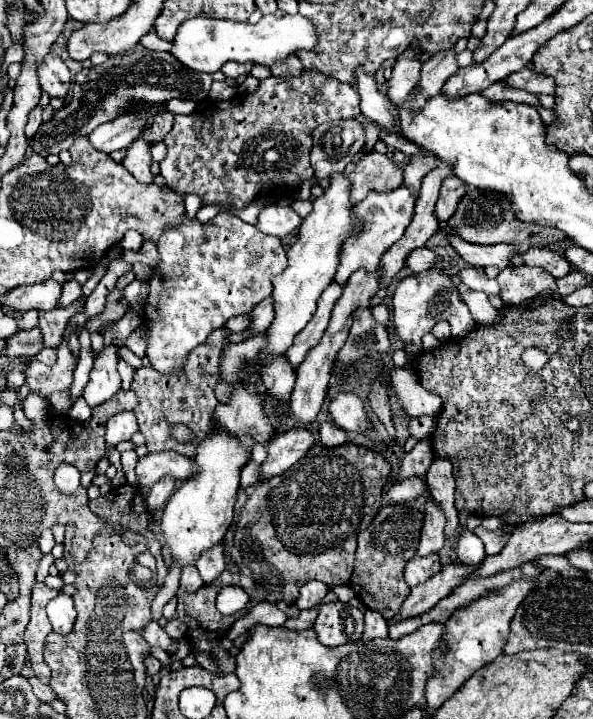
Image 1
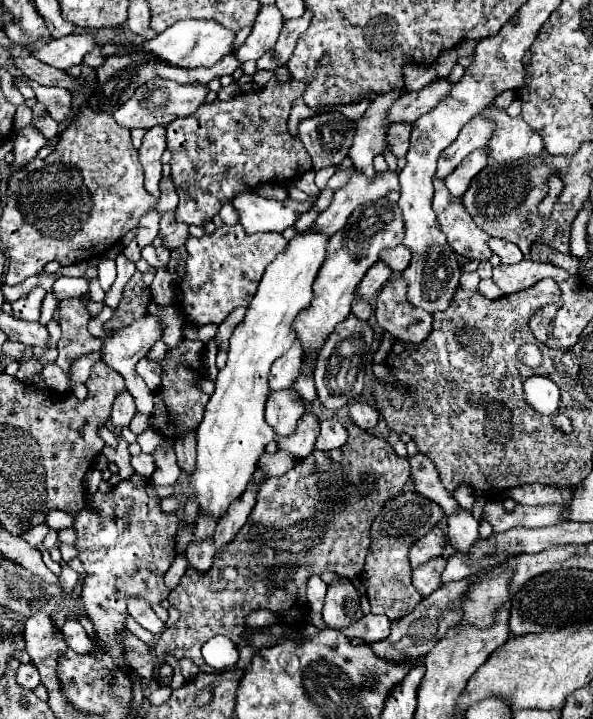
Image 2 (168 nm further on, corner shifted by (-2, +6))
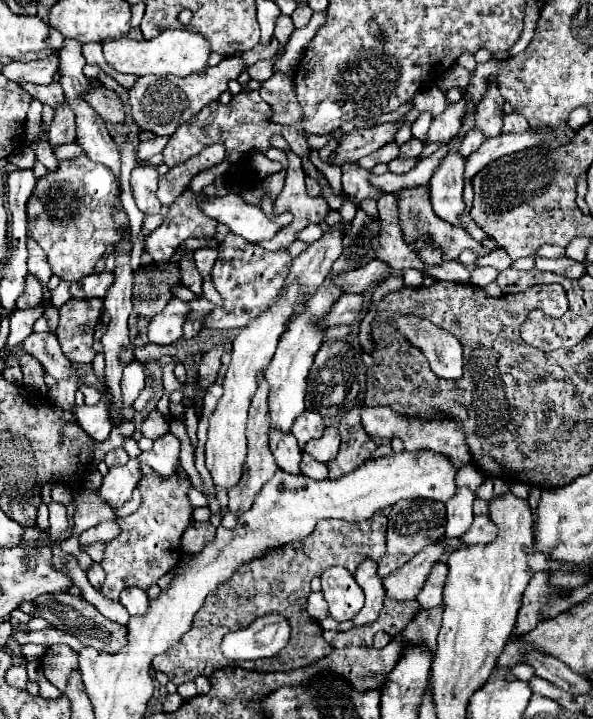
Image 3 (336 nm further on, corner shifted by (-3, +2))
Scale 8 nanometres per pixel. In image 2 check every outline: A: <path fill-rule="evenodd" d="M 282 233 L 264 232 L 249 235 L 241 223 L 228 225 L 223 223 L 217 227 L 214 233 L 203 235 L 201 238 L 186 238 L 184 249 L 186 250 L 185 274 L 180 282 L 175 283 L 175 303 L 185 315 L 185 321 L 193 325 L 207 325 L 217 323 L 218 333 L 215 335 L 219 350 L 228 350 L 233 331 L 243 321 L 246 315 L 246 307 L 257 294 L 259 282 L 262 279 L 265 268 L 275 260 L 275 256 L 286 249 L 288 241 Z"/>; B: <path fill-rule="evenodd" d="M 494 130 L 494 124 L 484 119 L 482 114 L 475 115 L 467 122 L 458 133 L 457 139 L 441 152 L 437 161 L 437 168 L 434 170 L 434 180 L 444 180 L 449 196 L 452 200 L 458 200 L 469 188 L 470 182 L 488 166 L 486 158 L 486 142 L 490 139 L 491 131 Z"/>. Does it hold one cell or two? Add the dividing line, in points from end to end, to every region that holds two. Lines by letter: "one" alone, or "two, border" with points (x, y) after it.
A: two, border (245, 307), (240, 306), (234, 309), (218, 324)
B: two, border (483, 148), (473, 150), (443, 179)

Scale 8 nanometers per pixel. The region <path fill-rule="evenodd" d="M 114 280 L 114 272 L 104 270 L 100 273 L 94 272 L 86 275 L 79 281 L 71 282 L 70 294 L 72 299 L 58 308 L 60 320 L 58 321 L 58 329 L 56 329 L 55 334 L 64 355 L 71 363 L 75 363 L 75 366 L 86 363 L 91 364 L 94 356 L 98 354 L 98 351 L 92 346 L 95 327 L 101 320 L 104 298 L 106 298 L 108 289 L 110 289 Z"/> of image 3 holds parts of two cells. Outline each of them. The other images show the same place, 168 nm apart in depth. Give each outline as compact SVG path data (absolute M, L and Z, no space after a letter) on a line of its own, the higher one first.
M113 271L94 272L82 277L79 281L71 282L70 294L75 299L106 298L108 289L110 289L114 280Z
M98 297L91 299L72 298L58 308L60 320L58 321L58 329L56 329L55 334L64 355L66 355L71 363L75 363L75 366L86 363L91 364L94 356L98 354L92 343L95 335L95 327L103 315L103 302L104 298Z

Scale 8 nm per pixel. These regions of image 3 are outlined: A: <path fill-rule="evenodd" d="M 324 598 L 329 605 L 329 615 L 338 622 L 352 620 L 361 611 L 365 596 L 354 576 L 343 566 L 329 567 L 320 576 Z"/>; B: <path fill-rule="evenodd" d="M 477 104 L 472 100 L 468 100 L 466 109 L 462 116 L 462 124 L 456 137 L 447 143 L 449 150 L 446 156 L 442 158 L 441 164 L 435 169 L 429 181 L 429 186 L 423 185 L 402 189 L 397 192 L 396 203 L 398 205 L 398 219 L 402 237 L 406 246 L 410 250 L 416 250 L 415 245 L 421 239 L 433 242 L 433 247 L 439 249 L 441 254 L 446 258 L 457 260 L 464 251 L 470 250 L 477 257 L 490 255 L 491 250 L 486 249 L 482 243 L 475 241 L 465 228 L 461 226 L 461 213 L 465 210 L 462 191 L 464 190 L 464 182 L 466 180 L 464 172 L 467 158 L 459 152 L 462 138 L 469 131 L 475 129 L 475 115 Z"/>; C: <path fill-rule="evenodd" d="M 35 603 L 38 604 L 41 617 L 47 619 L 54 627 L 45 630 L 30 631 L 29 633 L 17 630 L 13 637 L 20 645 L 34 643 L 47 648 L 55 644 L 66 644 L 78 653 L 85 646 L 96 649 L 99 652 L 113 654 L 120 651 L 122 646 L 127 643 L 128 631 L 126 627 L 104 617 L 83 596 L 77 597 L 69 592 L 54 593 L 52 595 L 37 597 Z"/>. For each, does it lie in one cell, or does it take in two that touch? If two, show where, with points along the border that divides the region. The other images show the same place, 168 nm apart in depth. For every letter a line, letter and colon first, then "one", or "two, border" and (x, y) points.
A: one
B: two, border (430, 185), (429, 195), (433, 210), (442, 219), (461, 226)
C: two, border (53, 627), (55, 626), (69, 632), (85, 645)

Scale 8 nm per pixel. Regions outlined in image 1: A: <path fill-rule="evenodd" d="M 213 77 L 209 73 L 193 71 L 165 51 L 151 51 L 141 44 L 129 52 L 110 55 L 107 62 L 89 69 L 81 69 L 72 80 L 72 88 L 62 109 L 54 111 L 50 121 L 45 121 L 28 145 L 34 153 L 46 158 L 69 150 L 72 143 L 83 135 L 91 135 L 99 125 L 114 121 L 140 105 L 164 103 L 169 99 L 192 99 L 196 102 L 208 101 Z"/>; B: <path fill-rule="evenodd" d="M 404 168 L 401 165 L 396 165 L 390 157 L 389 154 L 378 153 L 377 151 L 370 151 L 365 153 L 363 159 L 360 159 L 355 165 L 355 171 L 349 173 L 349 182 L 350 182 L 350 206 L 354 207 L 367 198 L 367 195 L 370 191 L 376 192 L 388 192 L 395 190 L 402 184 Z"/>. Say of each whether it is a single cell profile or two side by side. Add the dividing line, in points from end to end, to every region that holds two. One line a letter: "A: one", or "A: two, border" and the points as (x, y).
A: one
B: one

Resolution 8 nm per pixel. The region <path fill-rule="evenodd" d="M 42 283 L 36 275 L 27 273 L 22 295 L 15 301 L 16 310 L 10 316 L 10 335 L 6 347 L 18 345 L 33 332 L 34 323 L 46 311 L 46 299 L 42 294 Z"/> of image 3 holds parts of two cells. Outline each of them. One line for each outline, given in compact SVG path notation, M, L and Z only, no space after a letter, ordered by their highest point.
M27 273L25 277L25 286L22 295L15 301L16 309L29 309L35 308L43 299L42 283L39 281L36 275Z
M43 298L35 308L16 309L10 316L10 335L5 342L6 347L18 345L33 332L34 323L44 315L46 299Z

